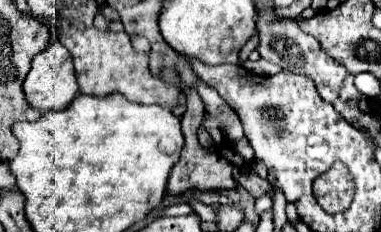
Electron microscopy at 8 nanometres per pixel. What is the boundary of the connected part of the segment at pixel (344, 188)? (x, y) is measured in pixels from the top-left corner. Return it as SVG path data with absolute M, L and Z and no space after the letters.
M335 162L329 172L315 180L315 198L327 214L347 210L353 200L353 182L341 162Z

